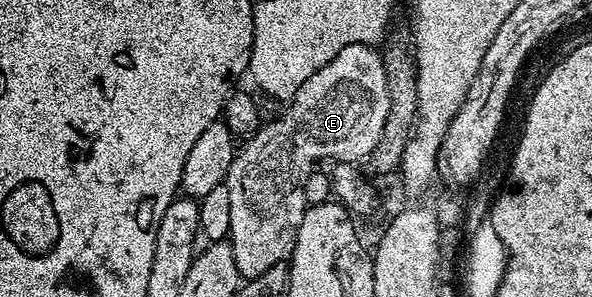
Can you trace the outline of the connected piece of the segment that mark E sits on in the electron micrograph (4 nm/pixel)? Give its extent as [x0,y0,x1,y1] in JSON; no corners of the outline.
[224,44,389,278]

